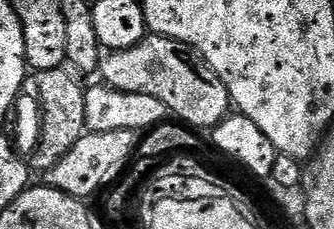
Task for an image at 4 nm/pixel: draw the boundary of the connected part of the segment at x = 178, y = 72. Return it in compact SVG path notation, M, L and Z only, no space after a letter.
M146 35L135 47L118 53L110 52L102 60L99 77L113 89L159 99L159 103L163 103L165 110L178 122L197 131L212 131L231 113L229 92L223 79L219 79L200 53L194 53L190 46L169 37Z

